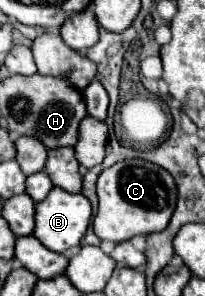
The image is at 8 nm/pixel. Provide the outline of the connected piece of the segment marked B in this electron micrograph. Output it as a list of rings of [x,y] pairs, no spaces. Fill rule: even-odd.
[[[53,188],[43,202],[35,206],[35,232],[33,236],[53,252],[65,254],[69,248],[81,244],[91,220],[91,204],[83,194],[71,194],[63,188]]]

